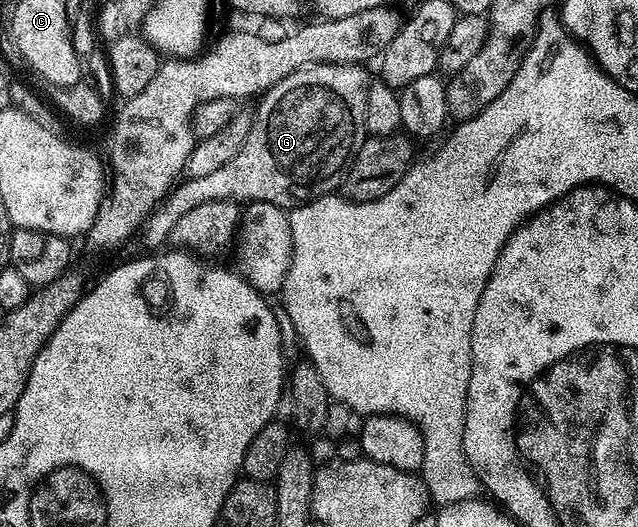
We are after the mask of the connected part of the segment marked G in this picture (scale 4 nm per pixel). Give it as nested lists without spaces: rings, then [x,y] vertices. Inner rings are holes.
[[[313,62],[309,66],[291,72],[279,84],[265,91],[261,102],[253,114],[251,132],[247,132],[247,140],[243,140],[243,148],[231,156],[223,168],[212,171],[210,175],[186,177],[170,191],[156,210],[150,215],[143,227],[141,237],[149,246],[159,248],[172,235],[174,224],[182,219],[192,208],[199,204],[215,200],[236,202],[267,202],[281,209],[288,209],[307,200],[320,199],[332,193],[342,185],[345,172],[349,168],[357,149],[365,143],[365,113],[367,112],[367,92],[370,75],[365,75],[366,67],[361,64],[344,62]]]

